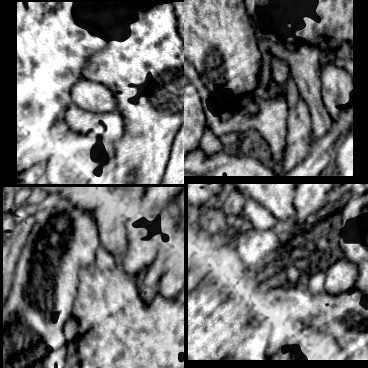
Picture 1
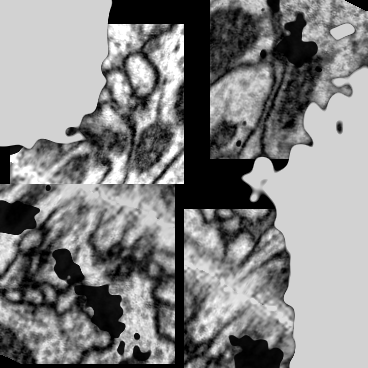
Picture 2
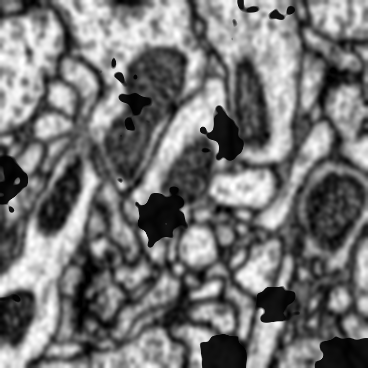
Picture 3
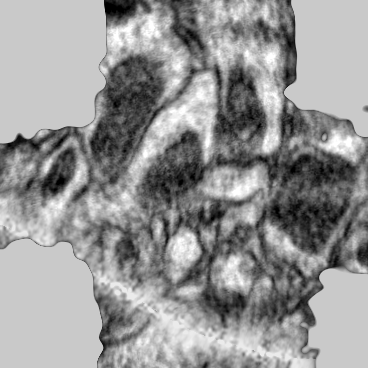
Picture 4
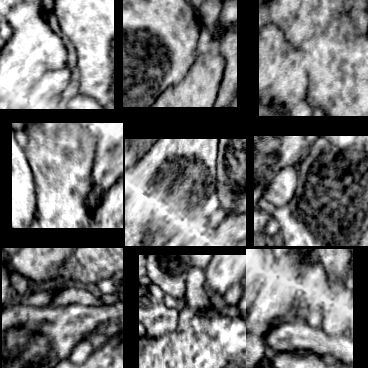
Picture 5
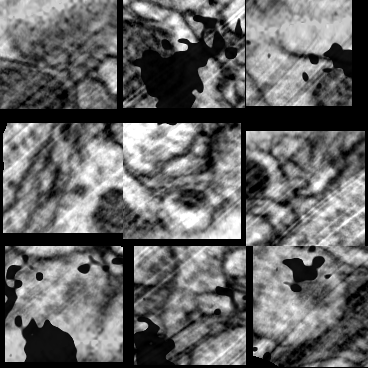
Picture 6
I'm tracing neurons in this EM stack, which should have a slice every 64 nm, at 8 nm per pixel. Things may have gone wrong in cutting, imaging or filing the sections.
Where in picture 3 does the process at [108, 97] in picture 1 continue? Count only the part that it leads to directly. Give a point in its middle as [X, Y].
[74, 72]

